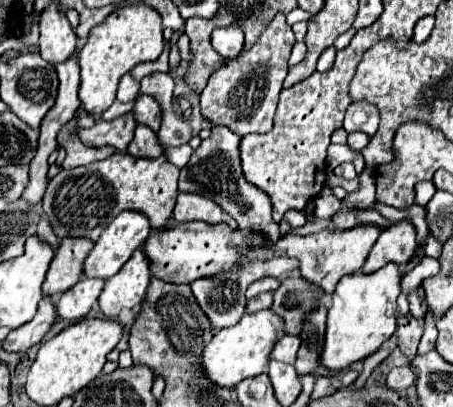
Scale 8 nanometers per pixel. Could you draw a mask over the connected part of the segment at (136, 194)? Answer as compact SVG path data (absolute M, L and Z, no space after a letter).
M115 152L105 160L77 166L73 170L61 170L55 178L51 178L41 204L57 238L73 236L95 242L109 222L123 210L139 210L149 216L153 228L163 228L173 214L175 198L179 194L177 178L179 170L169 164L165 156L153 160Z

